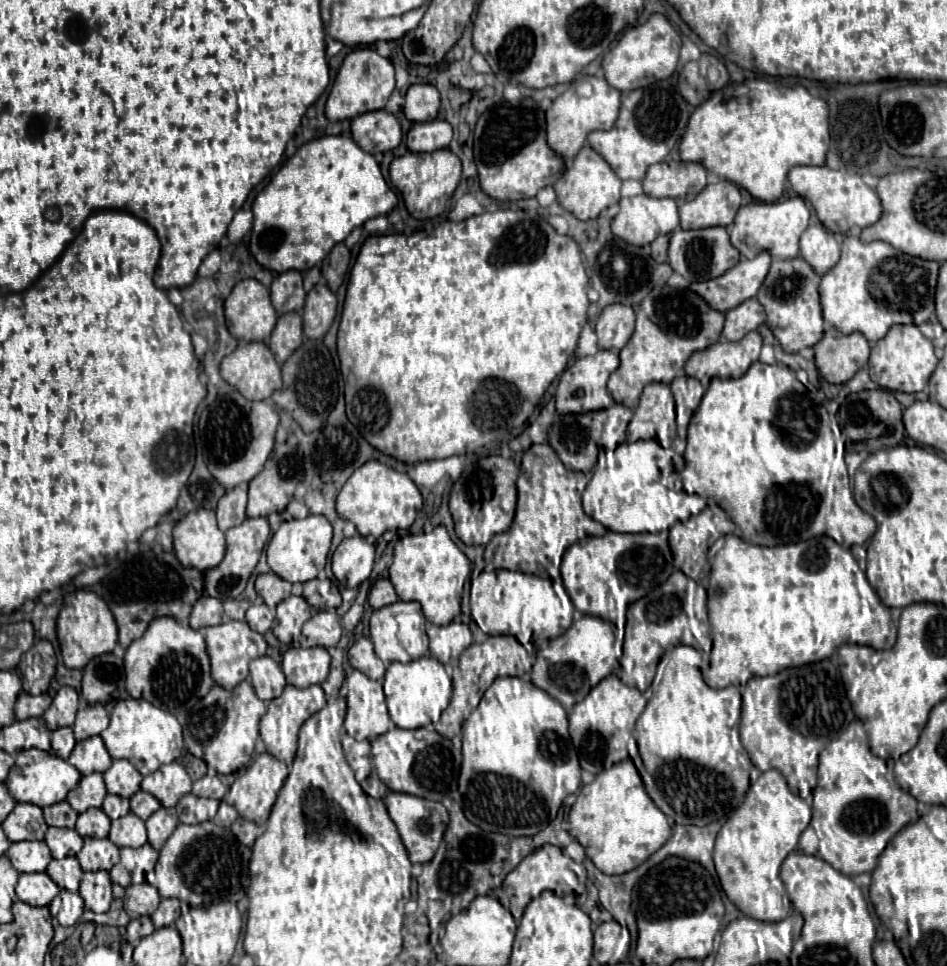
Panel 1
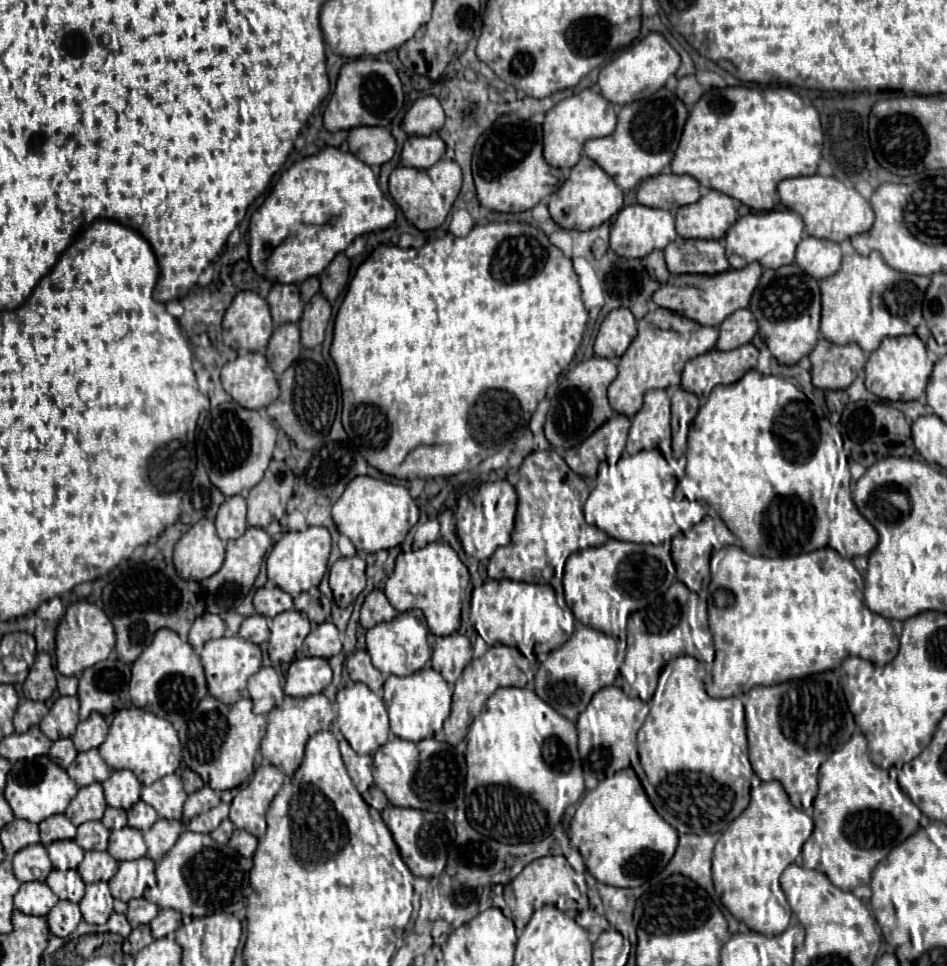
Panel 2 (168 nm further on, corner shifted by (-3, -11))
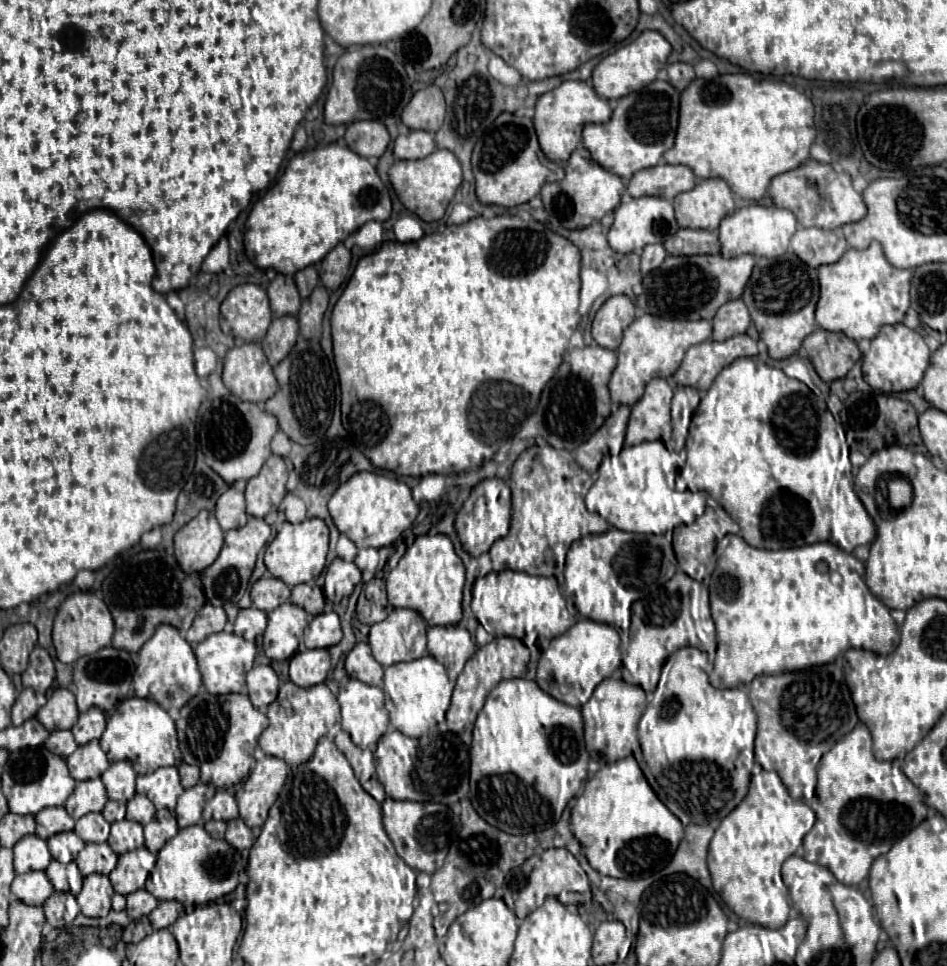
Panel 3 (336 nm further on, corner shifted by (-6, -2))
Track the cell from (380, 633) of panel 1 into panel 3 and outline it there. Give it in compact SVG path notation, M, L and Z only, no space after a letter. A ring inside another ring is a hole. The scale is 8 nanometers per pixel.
M394 609L384 621L374 623L370 627L370 647L374 659L382 665L388 667L392 663L402 663L402 661L412 661L422 655L426 655L426 643L414 643L412 651L408 653L408 647L404 645L402 639L402 629L404 629L404 615L408 609Z

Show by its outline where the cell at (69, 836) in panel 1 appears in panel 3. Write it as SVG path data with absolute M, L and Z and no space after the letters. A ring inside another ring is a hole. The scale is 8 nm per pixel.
M66 831L66 833L52 835L48 839L48 847L50 847L50 853L56 861L70 863L84 849L84 841L74 831Z

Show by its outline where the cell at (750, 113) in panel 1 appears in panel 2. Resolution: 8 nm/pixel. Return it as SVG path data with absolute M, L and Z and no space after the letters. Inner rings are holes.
M769 86L715 88L691 108L671 172L689 174L701 186L727 192L753 210L771 210L781 180L817 172L821 146L819 114L797 92Z

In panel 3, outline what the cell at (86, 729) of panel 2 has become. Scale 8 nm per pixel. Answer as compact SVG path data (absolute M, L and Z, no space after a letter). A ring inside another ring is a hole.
M92 707L90 711L80 713L78 721L72 727L72 733L74 733L76 743L84 745L84 743L88 743L92 739L100 739L104 729L106 729L106 717L104 717L102 709Z

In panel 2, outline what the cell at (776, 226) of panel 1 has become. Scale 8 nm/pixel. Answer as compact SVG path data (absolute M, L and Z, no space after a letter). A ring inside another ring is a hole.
M771 210L759 214L741 216L729 230L725 240L725 252L731 268L741 268L749 262L759 262L763 268L781 268L795 260L795 248L803 236L803 220L791 210Z

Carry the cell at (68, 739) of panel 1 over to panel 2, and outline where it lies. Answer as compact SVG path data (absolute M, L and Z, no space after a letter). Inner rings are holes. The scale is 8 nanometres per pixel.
M69 738L55 740L49 750L49 758L55 760L55 764L59 764L61 768L67 768L75 760L75 756L77 756L77 750Z

